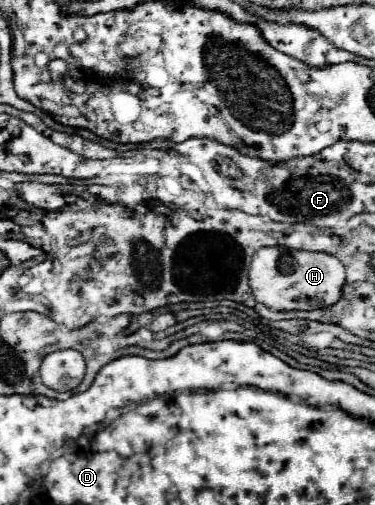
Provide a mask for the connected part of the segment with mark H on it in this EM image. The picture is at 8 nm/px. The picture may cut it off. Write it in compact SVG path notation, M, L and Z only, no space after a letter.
M260 248L248 273L254 298L272 310L318 310L332 306L342 296L344 266L336 256L286 248Z

